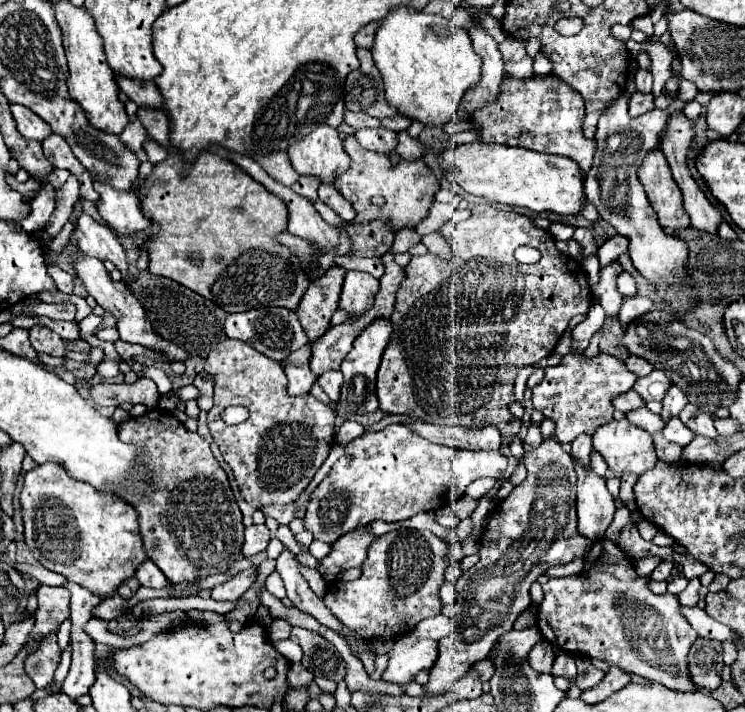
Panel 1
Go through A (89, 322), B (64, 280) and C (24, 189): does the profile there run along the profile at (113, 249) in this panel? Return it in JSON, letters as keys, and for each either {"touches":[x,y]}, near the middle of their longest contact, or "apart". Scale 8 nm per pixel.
{"A":"apart","B":"apart","C":"apart"}

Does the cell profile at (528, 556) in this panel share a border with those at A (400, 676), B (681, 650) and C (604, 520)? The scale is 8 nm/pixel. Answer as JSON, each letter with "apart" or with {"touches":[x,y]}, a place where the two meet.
{"A":{"touches":[437,655]},"B":{"touches":[589,549]},"C":{"touches":[574,508]}}

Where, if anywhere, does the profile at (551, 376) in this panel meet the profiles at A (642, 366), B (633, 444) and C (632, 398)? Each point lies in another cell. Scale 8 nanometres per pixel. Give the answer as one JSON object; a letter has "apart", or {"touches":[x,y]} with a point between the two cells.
{"A":{"touches":[630,370]},"B":{"touches":[599,426]},"C":{"touches":[617,396]}}

